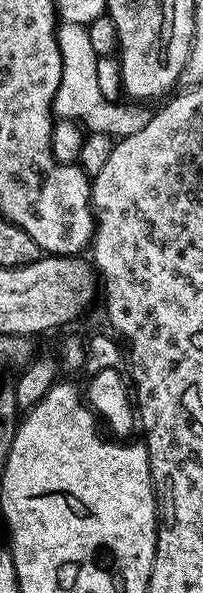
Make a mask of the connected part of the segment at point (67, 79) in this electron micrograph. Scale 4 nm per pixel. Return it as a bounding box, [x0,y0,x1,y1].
[52,21,150,140]

